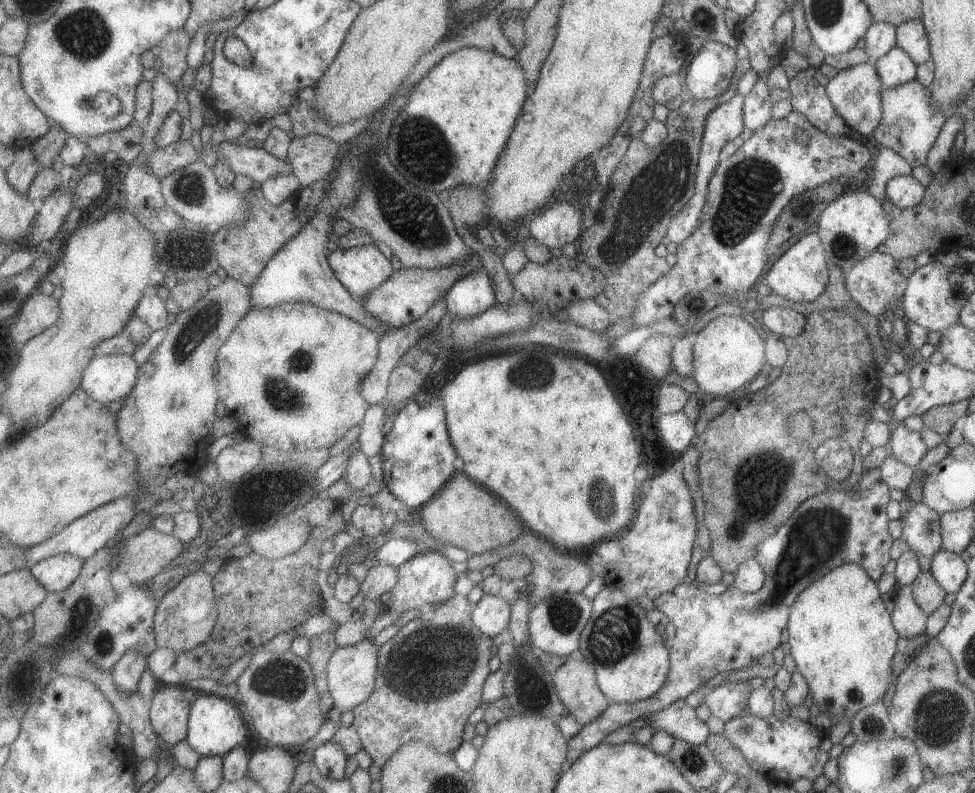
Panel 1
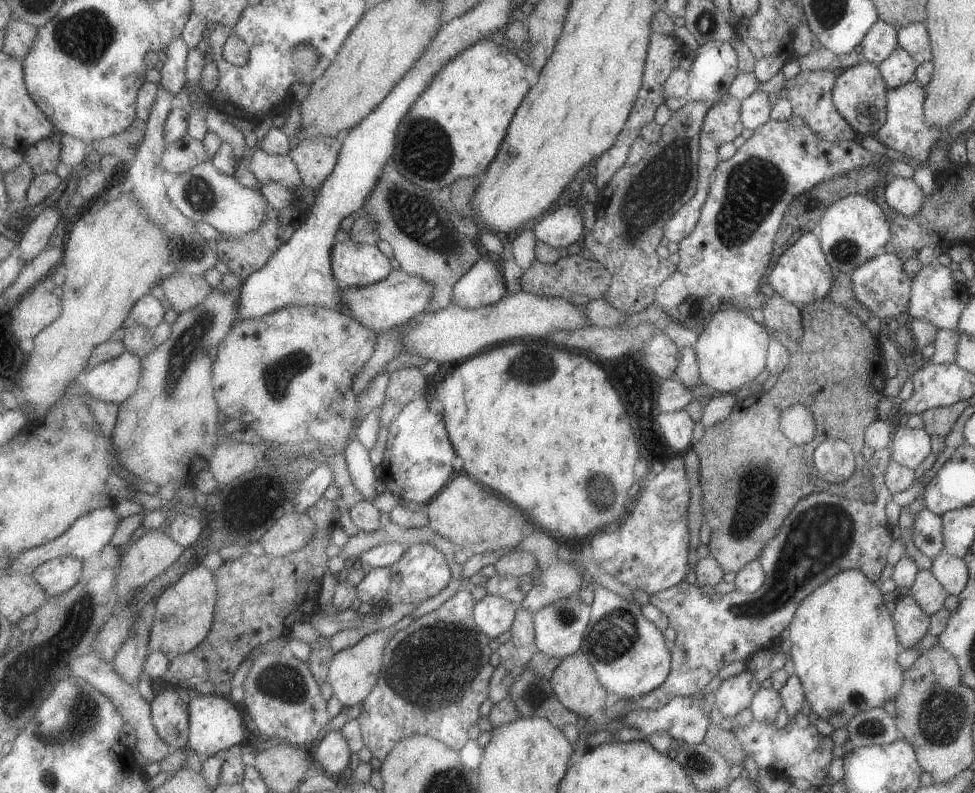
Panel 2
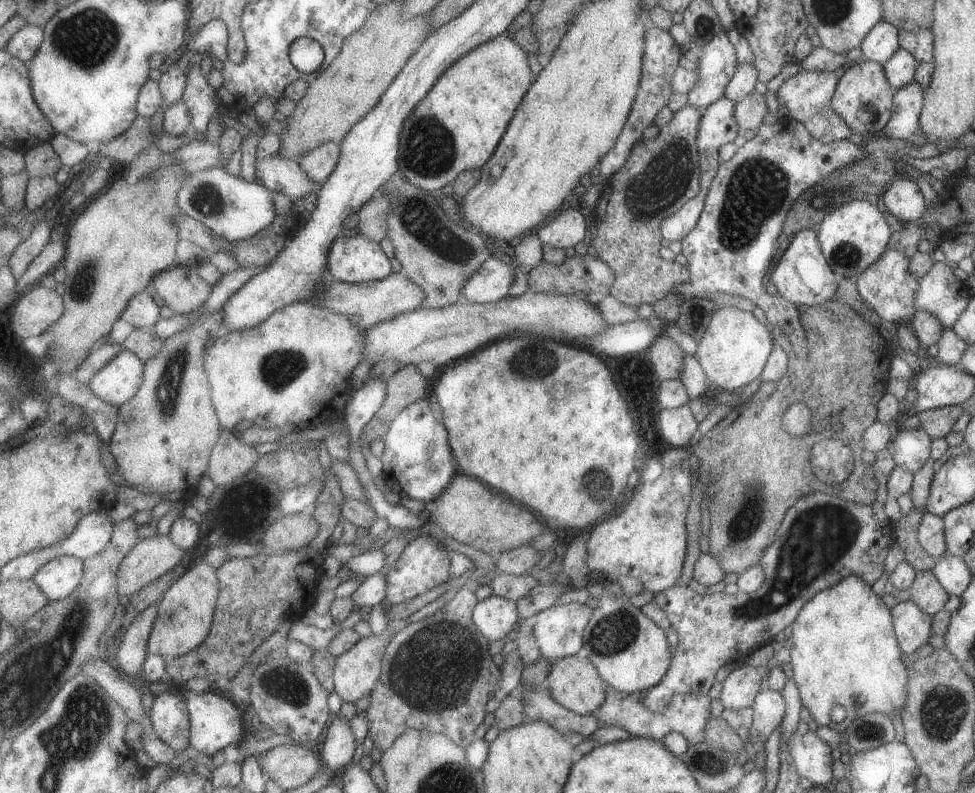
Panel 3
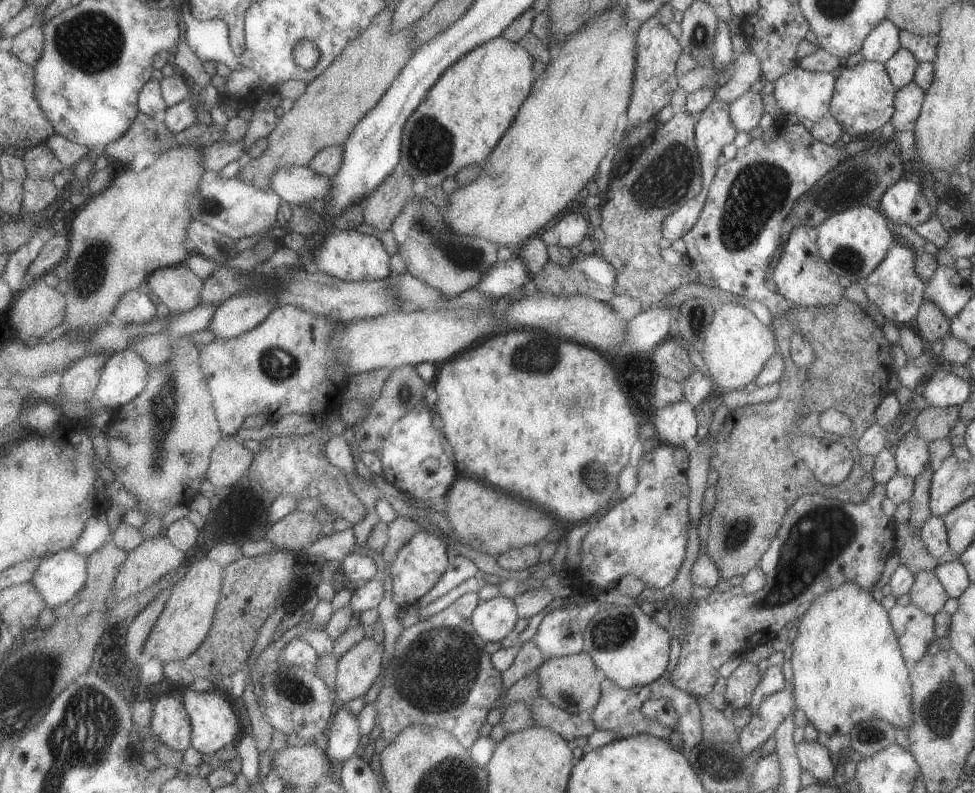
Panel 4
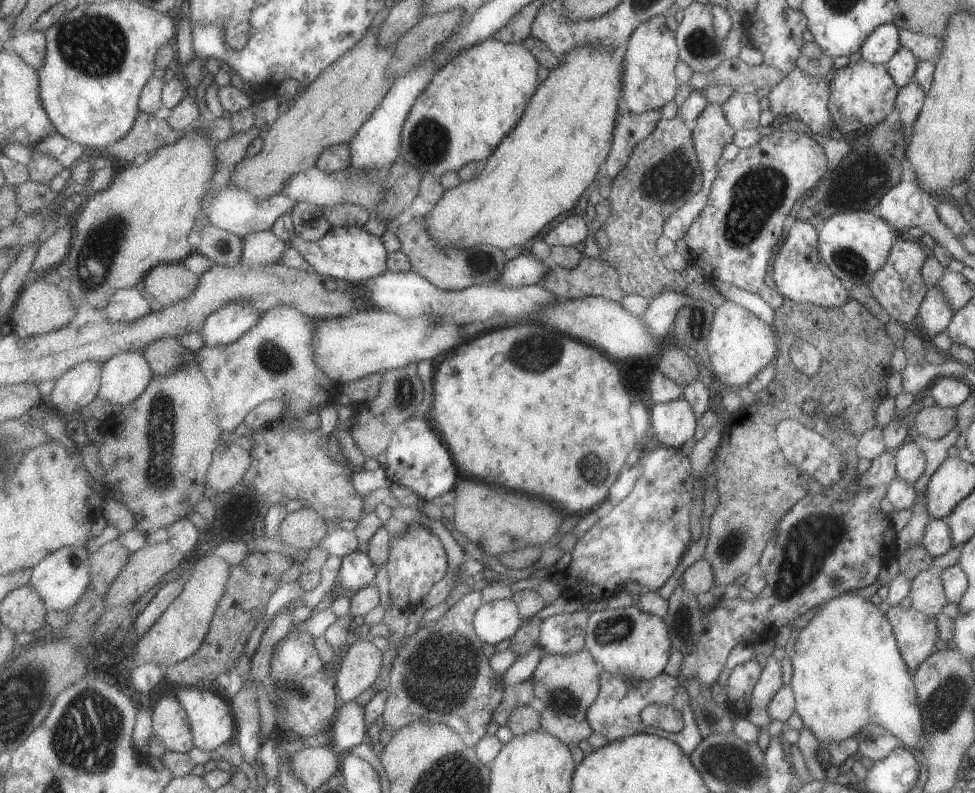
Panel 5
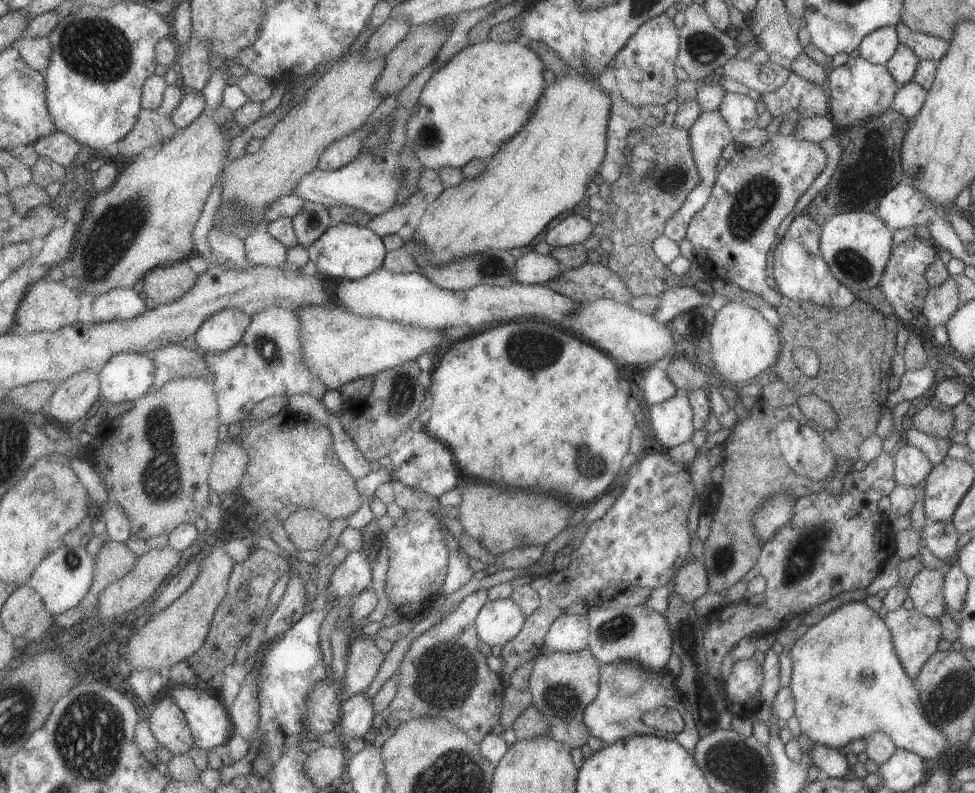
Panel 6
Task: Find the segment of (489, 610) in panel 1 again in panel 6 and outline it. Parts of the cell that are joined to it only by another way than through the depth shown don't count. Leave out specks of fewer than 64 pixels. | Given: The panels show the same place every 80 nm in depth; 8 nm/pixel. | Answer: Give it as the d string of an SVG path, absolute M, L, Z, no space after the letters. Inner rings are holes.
M510 599L486 601L474 621L478 640L486 646L502 646L517 635L525 617Z

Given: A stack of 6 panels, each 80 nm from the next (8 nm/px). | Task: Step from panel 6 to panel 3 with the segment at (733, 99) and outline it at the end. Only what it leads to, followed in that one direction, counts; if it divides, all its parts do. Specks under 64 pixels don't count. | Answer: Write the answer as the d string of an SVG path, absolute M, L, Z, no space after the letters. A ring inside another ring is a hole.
M752 91L742 100L735 103L733 117L739 133L748 130L757 130L762 124L763 116L767 113L763 93Z

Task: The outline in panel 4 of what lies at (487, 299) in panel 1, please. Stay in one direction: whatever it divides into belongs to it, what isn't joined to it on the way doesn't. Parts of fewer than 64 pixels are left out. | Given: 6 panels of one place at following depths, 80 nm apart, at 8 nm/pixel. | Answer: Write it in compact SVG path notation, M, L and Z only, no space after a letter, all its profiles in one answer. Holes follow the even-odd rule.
M512 256L505 262L496 261L473 288L481 296L489 296L491 300L497 301L520 286L530 287L530 276L521 257Z

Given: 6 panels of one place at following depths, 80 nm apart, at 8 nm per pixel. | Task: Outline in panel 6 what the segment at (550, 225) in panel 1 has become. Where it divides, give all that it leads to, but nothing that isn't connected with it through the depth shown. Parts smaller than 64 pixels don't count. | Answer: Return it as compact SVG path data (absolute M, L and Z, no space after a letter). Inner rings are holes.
M573 215L563 218L559 224L545 232L543 241L551 248L563 247L582 243L592 235L595 226L585 218Z

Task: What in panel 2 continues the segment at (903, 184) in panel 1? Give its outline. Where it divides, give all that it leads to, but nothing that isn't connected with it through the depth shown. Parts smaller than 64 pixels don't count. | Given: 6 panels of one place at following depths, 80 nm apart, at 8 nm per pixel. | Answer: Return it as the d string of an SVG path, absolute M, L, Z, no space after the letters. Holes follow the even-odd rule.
M891 178L883 189L884 201L889 208L904 217L915 216L922 207L924 195L913 179Z

